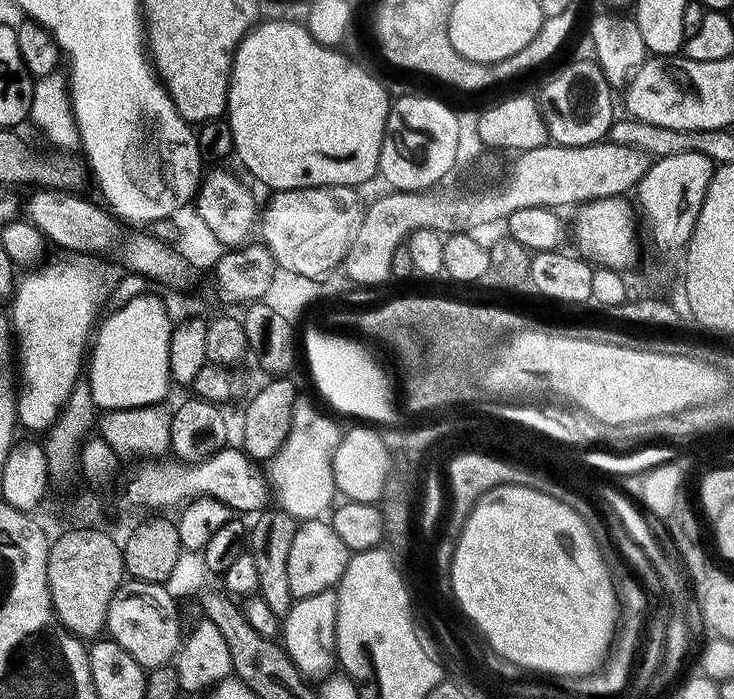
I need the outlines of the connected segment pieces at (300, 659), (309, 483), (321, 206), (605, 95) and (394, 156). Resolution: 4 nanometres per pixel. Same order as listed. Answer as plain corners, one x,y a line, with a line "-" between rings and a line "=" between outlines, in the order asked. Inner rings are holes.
331,588
318,594
301,596
289,608
282,619
282,645
294,666
304,678
319,682
333,675
337,667
336,658
336,619
338,618
338,598
=
297,395
292,407
292,425
288,437
274,457
276,469
272,474
270,472
270,480
275,491
280,491
279,507
295,518
315,520
323,517
333,507
332,499
337,499
338,496
332,455
340,444
342,428
336,425
337,417
329,415
327,416
310,397
=
328,184
325,187
277,189
260,214
261,241
269,247
278,268
290,270
308,279
323,279
344,261
364,224
366,210
353,185
=
594,60
568,65
538,92
538,103
549,139
558,145
584,146
603,141
616,121
611,81
=
400,96
391,101
378,169
389,189
398,192
432,190
451,168
457,167
457,113
456,108
432,96

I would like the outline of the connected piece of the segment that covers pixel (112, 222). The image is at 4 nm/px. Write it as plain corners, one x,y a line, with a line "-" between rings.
36,188
33,193
26,200
26,220
41,232
49,245
57,244
68,254
108,252
119,246
121,225
95,199
87,200
84,194
59,192
53,188

